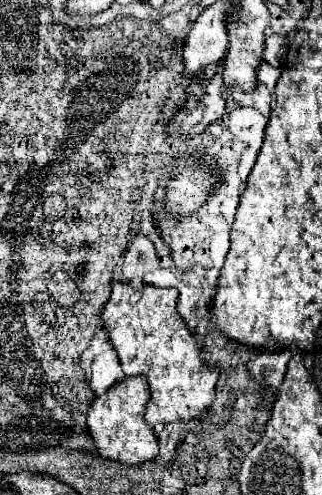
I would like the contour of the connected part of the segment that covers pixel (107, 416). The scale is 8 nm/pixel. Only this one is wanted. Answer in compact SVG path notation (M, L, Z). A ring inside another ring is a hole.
M131 377L125 379L123 385L115 385L115 389L109 389L103 397L93 399L87 413L87 429L93 437L97 453L103 459L113 459L133 467L157 457L157 437L153 435L153 429L143 421L143 405L147 403L147 397L147 381L143 381L143 377Z

